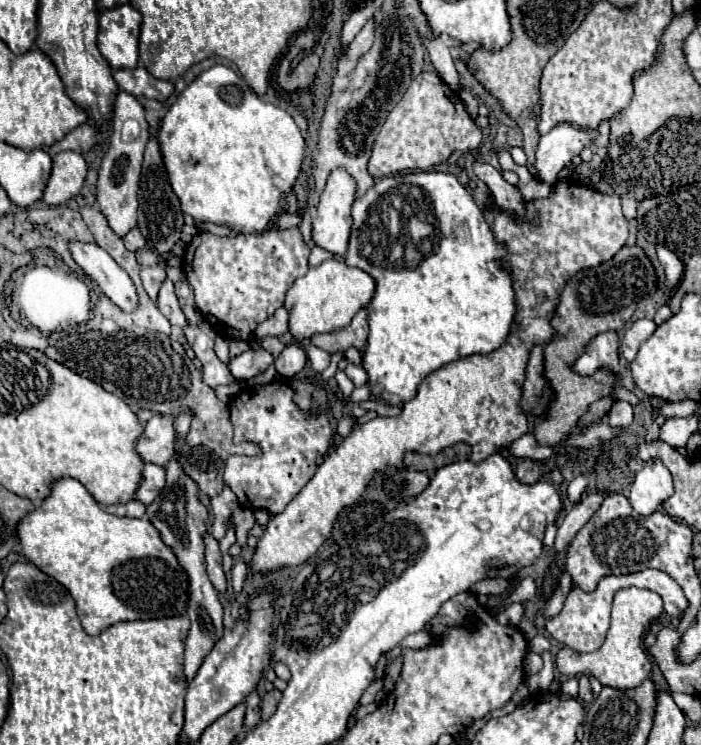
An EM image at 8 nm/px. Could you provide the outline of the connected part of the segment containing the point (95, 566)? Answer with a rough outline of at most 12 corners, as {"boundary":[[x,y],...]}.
{"boundary":[[77,479],[17,523],[87,635],[185,615],[187,575],[149,519]]}

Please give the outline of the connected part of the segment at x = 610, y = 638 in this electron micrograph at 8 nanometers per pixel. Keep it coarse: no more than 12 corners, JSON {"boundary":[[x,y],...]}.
{"boundary":[[615,593],[611,627],[593,653],[563,647],[559,673],[615,689],[651,673],[643,633],[661,615],[657,593]]}

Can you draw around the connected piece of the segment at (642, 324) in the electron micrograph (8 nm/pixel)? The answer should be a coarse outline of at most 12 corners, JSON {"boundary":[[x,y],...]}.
{"boundary":[[637,319],[621,339],[621,351],[633,361],[637,349],[655,333],[653,319]]}

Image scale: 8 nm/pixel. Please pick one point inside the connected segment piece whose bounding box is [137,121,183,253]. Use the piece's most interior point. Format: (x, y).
(160, 217)

